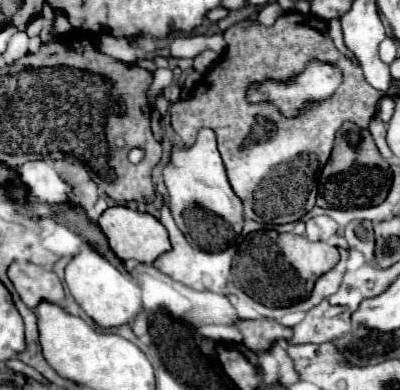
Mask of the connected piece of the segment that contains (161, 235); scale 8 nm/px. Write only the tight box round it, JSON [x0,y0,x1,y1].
[97,206,169,264]

